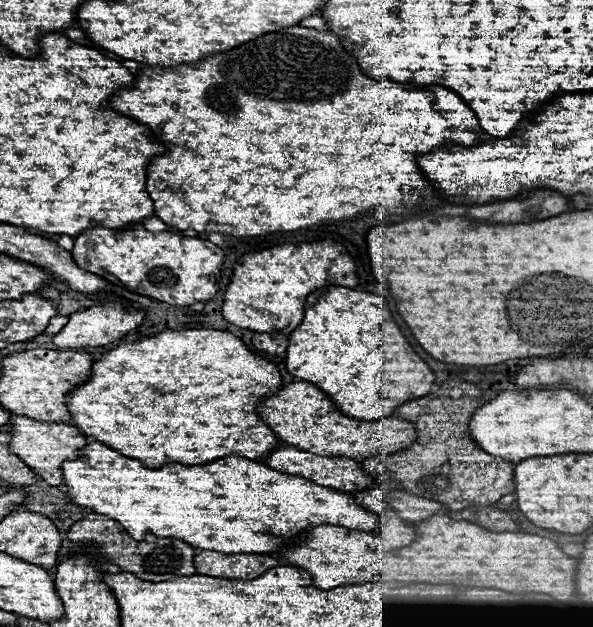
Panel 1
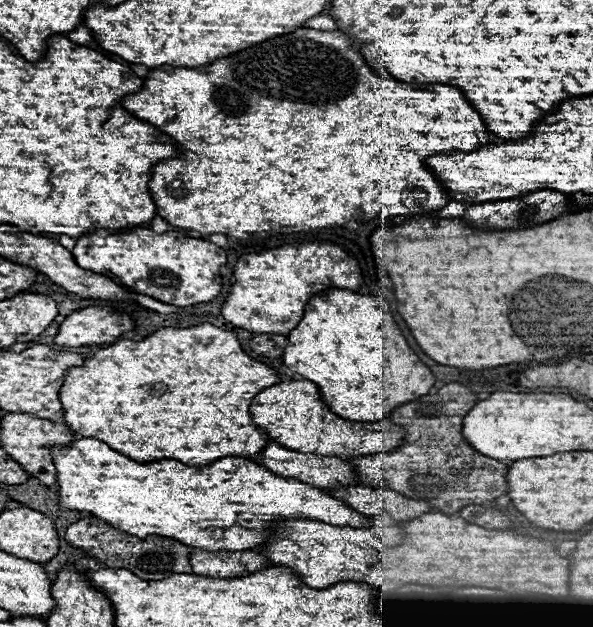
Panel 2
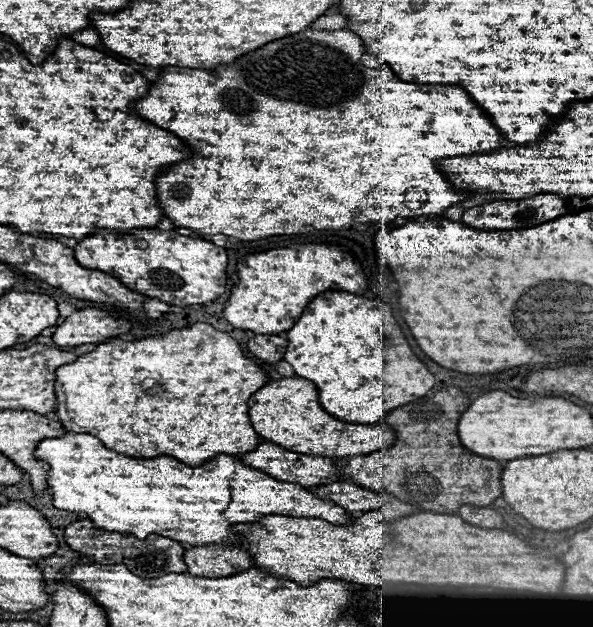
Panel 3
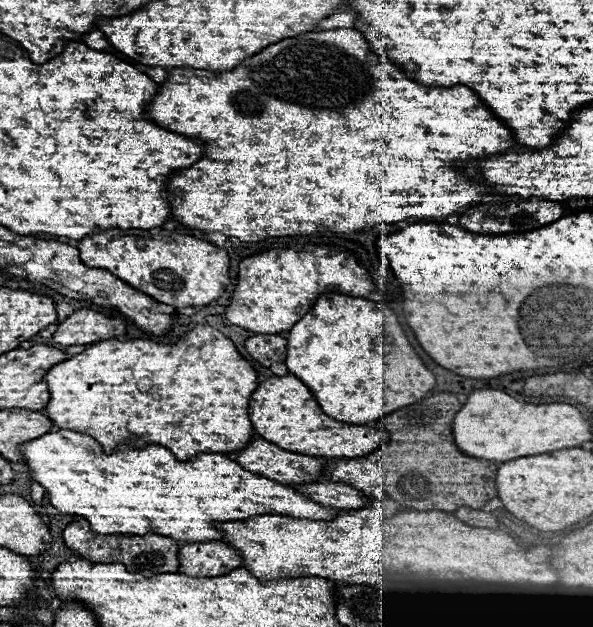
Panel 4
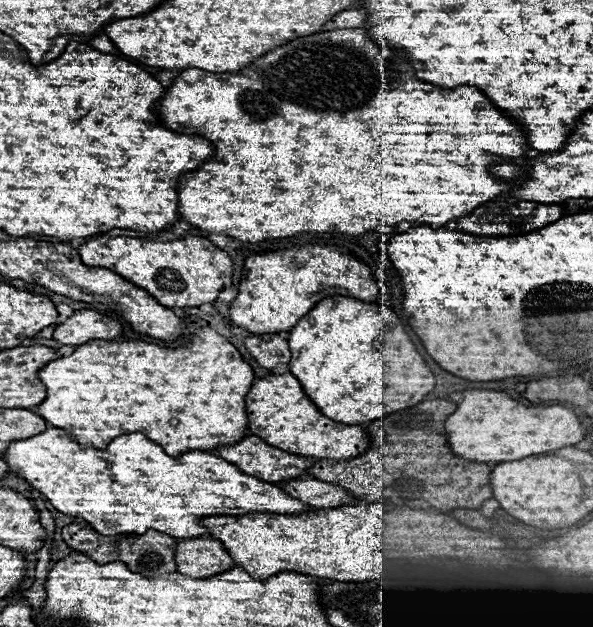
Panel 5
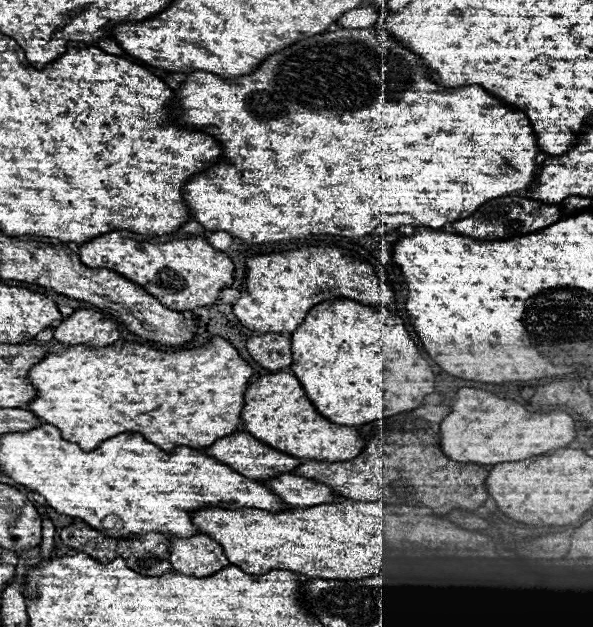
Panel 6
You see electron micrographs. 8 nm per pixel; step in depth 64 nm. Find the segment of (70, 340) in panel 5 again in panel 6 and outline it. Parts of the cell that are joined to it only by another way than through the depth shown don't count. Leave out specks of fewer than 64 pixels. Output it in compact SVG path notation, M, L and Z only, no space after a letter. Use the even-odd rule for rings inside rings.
M76 310L72 316L60 322L60 326L54 328L54 338L62 344L76 346L110 346L120 338L120 332L114 322L104 320L98 312L92 310Z

